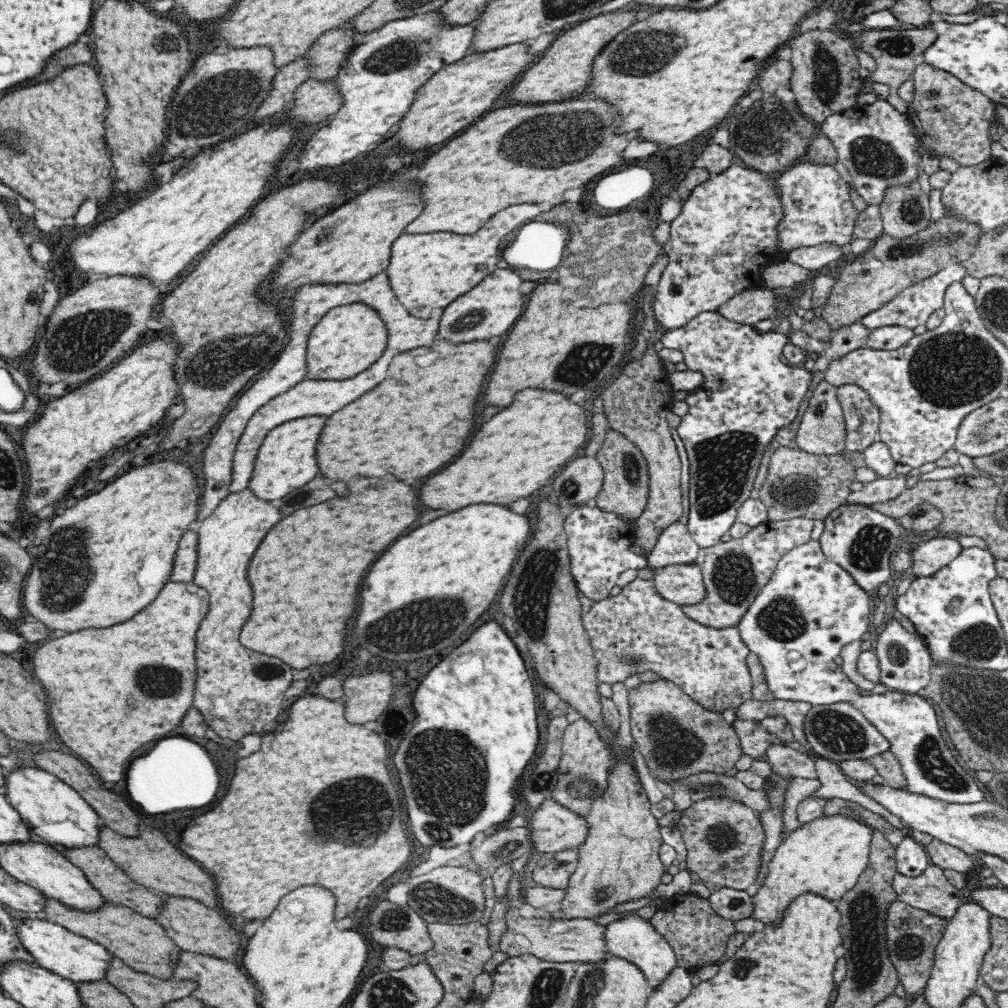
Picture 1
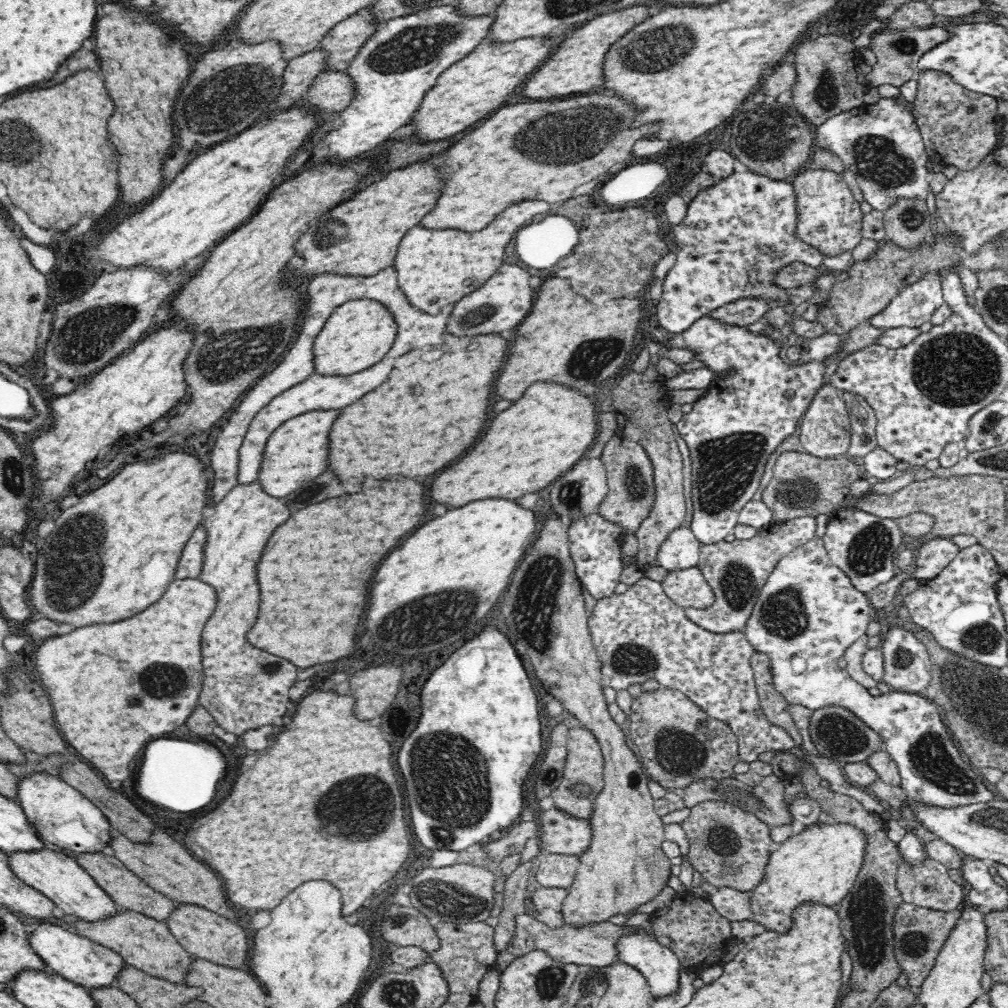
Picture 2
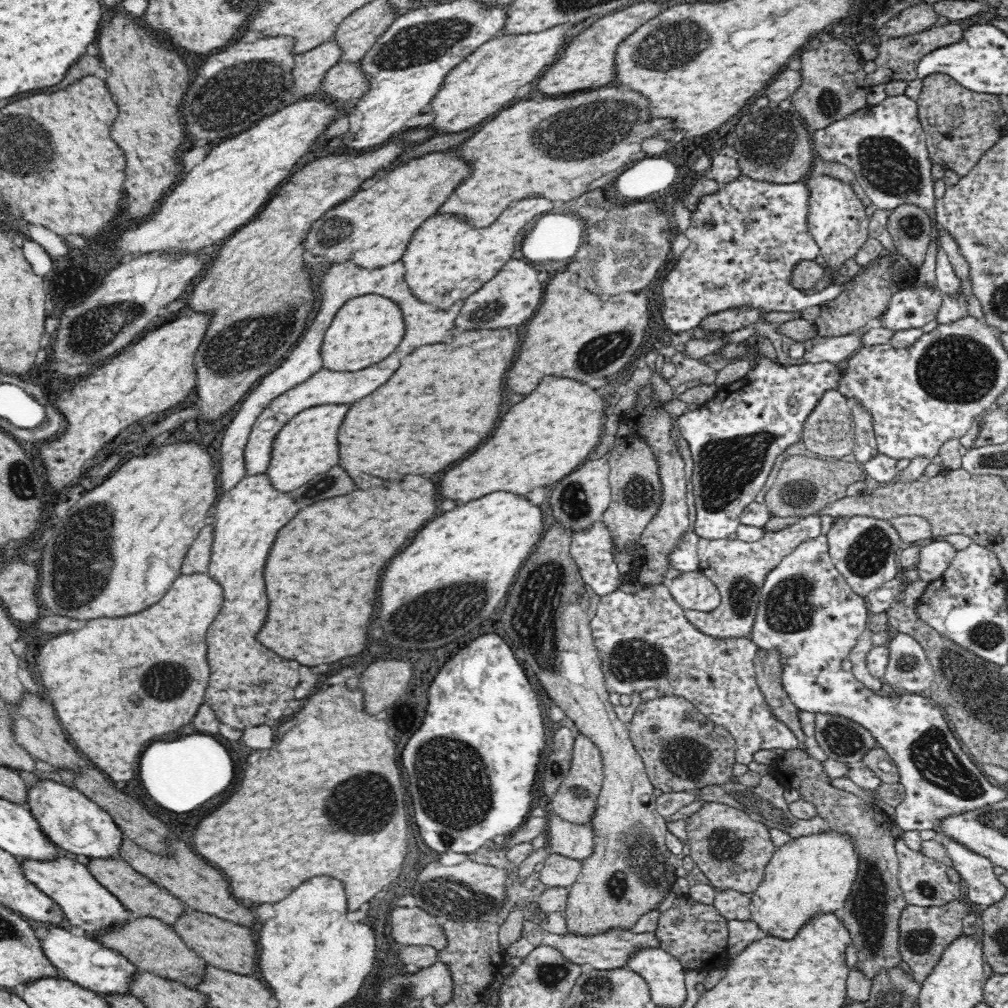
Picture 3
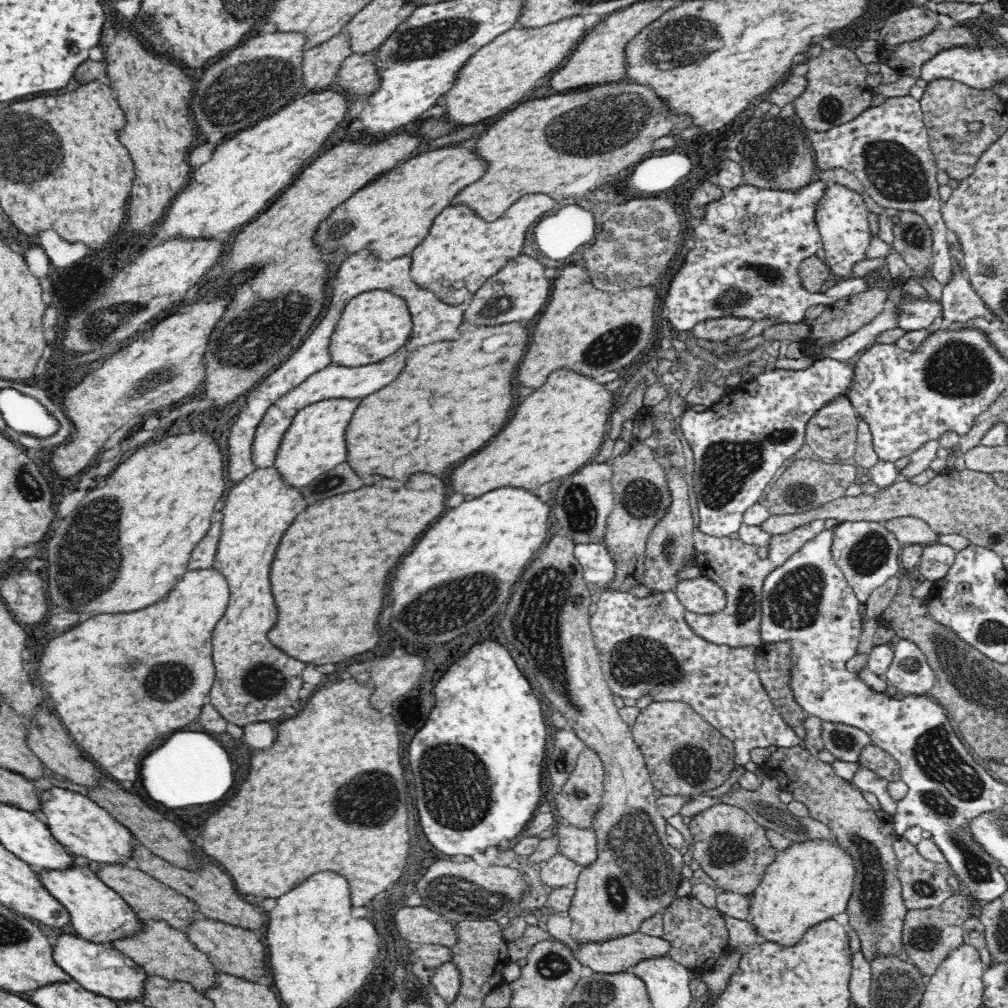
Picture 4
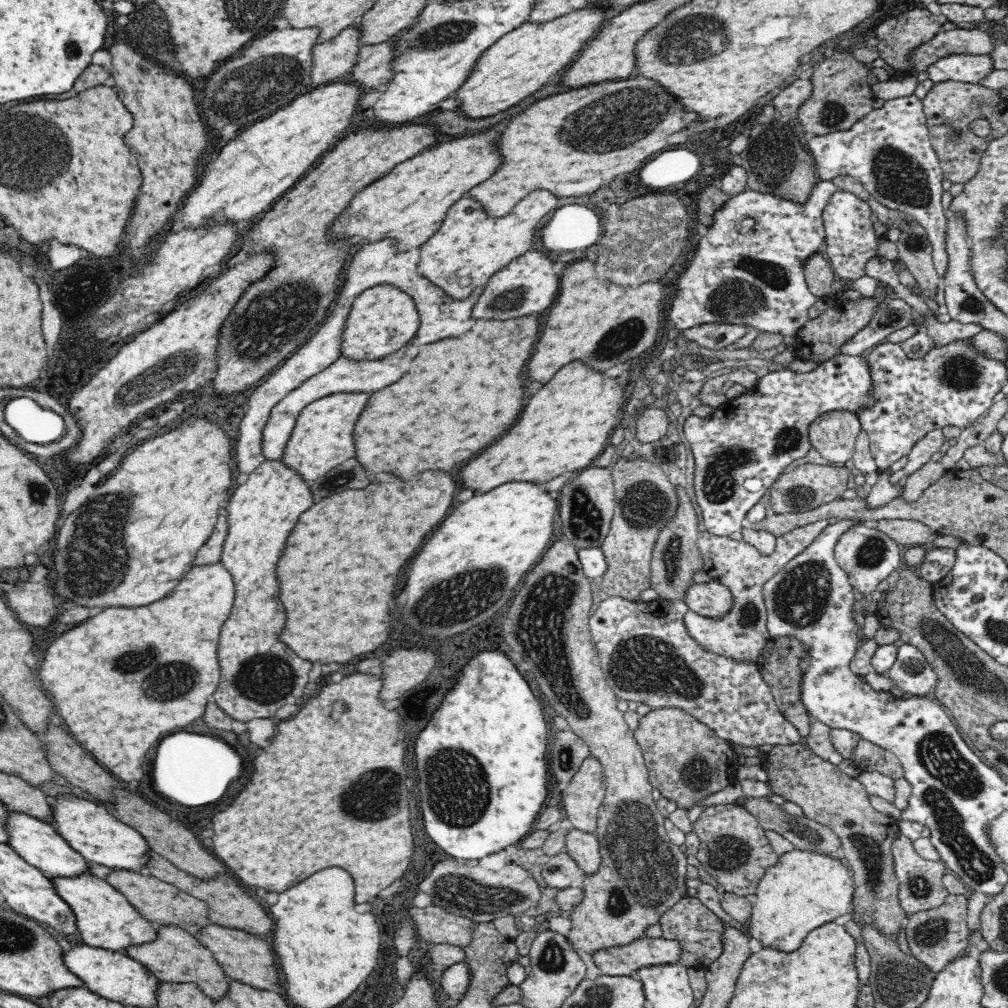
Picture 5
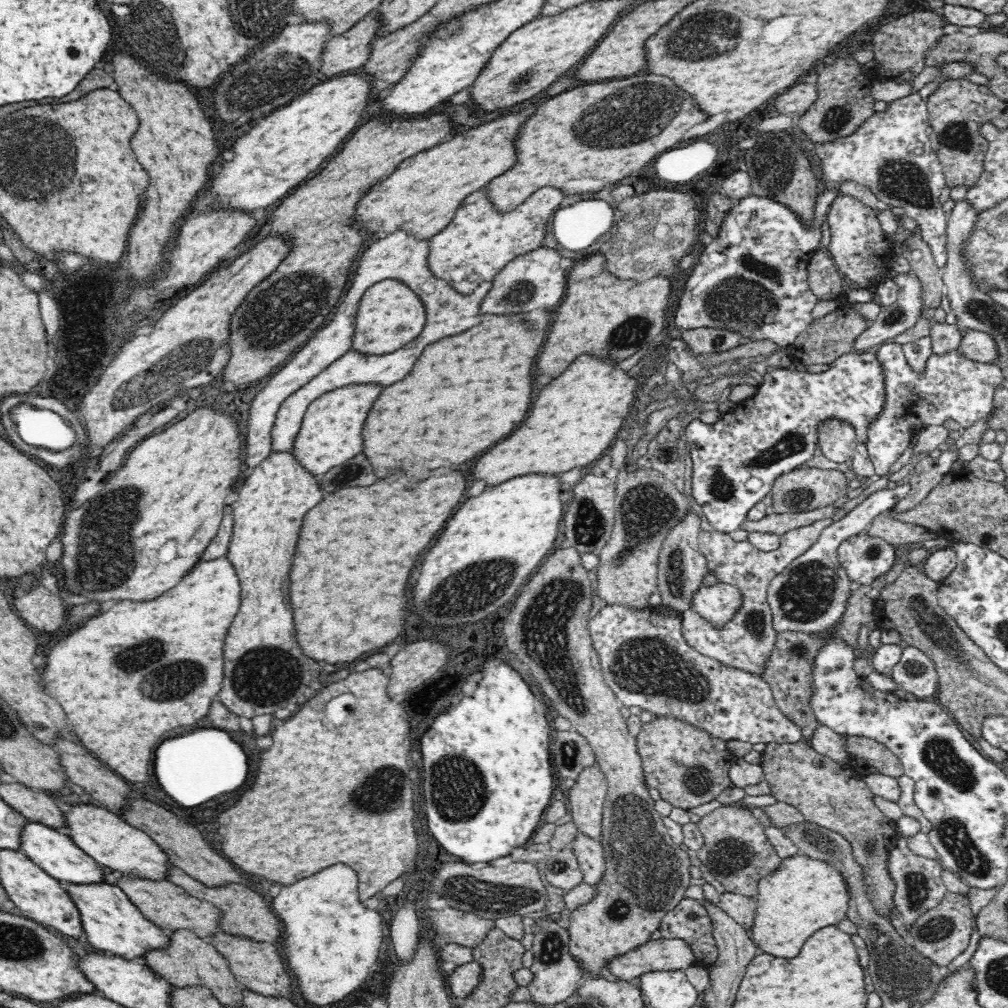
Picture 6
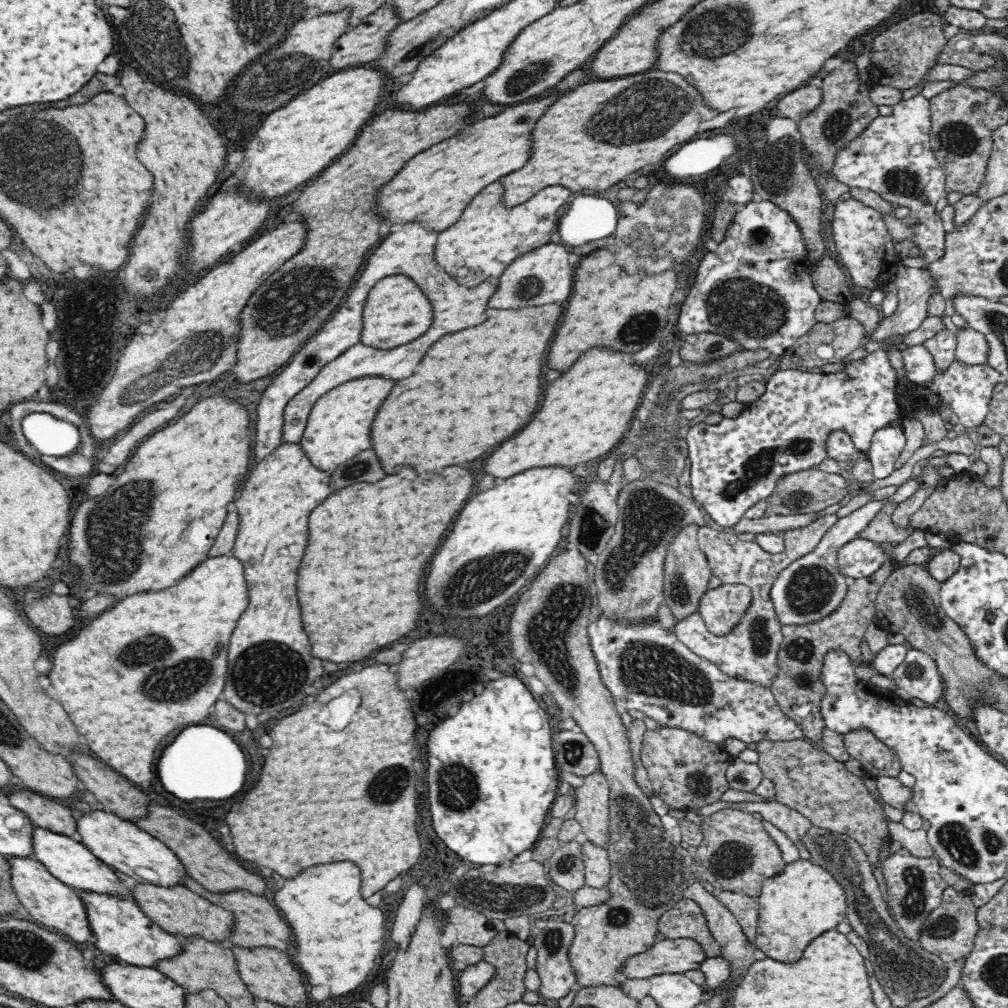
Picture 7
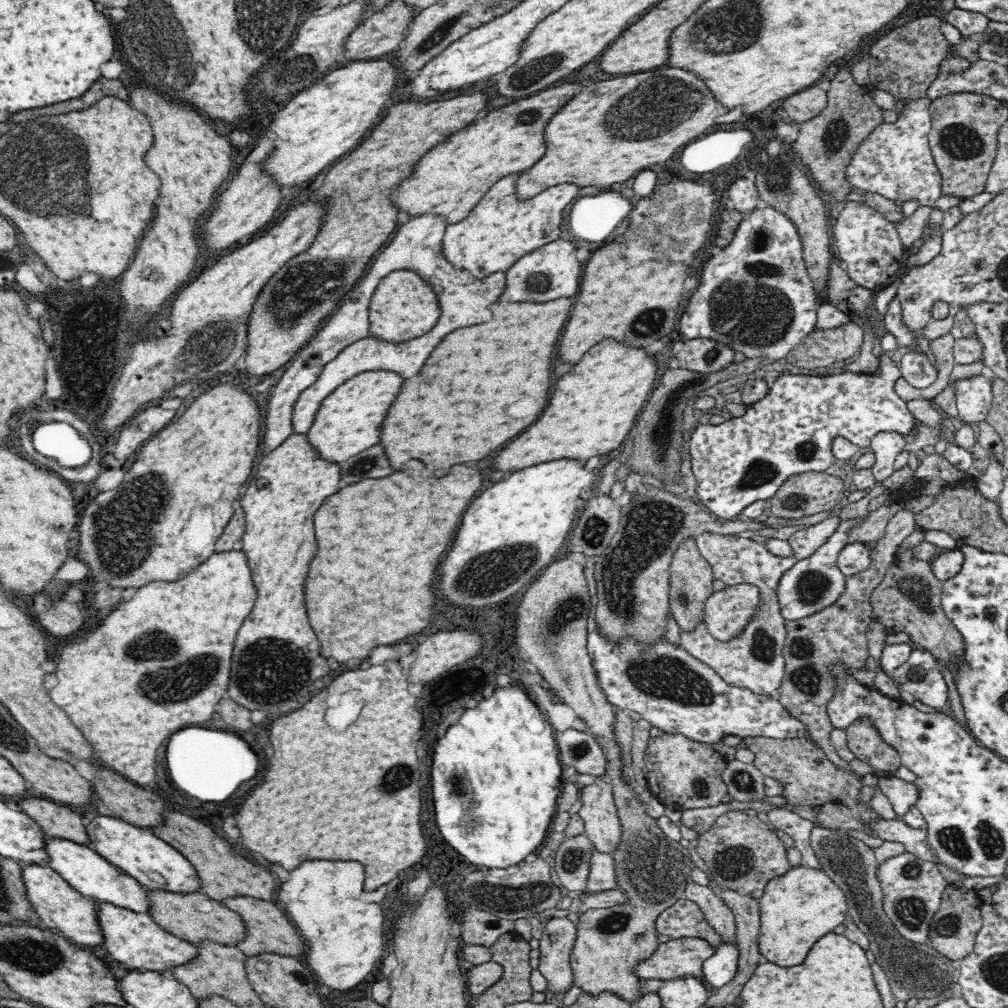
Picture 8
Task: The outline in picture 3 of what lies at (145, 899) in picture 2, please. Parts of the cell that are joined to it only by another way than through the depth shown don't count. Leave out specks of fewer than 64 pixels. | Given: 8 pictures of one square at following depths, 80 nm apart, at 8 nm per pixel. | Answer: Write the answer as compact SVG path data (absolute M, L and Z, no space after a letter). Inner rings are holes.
M89 858L85 864L93 877L124 905L135 916L152 917L174 924L178 916L188 907L166 889L154 884L148 877L136 872L126 861L120 858Z

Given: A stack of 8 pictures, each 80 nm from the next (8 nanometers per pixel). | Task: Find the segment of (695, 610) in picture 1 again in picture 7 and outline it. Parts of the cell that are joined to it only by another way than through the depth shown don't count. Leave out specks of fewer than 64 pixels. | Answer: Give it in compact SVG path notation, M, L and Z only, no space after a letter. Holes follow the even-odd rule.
M825 515L812 522L809 526L792 529L782 537L785 543L783 552L773 554L764 551L758 544L742 542L732 531L718 532L707 527L698 530L699 548L706 555L711 574L722 583L731 583L750 588L750 606L742 614L740 622L723 636L716 636L708 630L701 614L696 611L677 620L675 632L678 639L694 654L713 662L728 676L745 678L750 682L771 686L778 674L776 658L780 651L783 635L778 617L776 617L769 592L778 574L782 573L794 560L809 554L823 538L823 535L836 525L839 519L834 515Z

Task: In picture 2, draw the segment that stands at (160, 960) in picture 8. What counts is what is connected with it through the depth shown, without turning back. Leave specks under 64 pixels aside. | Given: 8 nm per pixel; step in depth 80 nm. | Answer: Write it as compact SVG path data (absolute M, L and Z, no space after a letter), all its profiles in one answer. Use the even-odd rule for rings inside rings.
M48 847L26 850L26 852L20 850L20 852L4 853L10 871L22 882L46 895L54 904L62 908L66 915L84 922L96 922L116 914L119 907L112 901L110 895L98 886L98 883L82 868L82 865L78 865L74 858Z

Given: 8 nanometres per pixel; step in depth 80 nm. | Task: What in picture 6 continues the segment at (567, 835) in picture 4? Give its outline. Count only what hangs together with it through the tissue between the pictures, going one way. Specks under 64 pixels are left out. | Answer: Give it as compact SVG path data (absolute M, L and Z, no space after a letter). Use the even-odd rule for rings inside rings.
M581 831L569 843L583 872L583 882L594 885L604 874L604 851L601 842L586 836Z

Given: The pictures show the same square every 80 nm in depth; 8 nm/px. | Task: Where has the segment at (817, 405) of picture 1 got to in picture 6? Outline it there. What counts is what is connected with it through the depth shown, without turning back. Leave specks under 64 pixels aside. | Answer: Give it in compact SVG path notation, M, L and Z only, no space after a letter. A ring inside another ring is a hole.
M826 418L816 428L821 453L832 462L845 464L854 456L857 439L855 428L845 420Z

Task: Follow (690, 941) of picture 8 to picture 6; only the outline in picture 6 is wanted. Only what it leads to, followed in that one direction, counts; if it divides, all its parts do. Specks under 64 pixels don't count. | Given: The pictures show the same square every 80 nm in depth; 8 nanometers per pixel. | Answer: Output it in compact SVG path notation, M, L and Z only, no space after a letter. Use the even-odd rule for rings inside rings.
M650 939L634 950L628 950L604 967L618 979L631 981L652 970L678 970L697 965L694 953L682 939Z

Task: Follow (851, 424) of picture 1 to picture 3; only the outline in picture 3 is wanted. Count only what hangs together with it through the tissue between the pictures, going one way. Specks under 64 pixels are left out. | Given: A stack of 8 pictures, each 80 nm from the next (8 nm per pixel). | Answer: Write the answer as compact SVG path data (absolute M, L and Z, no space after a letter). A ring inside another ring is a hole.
M855 398L847 399L848 406L852 411L851 417L855 430L852 453L860 462L865 463L879 452L877 449L873 418L870 411L865 406L862 406Z

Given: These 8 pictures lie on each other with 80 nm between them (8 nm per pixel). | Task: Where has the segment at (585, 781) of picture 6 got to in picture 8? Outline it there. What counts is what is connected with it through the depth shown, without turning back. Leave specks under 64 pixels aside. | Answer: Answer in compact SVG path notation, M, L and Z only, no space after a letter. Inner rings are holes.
M596 776L592 784L580 788L579 797L582 805L578 815L584 823L583 834L600 852L616 850L622 831L611 785L605 782L603 776Z

